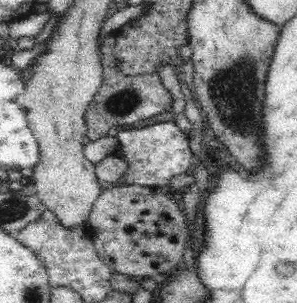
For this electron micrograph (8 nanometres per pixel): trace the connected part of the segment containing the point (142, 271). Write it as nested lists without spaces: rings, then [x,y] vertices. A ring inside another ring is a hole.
[[[120,184],[104,187],[92,207],[88,219],[88,234],[106,266],[127,277],[148,279],[172,270],[180,262],[188,238],[188,224],[183,210],[174,203],[174,199],[170,199],[170,195],[165,190],[147,186]]]

